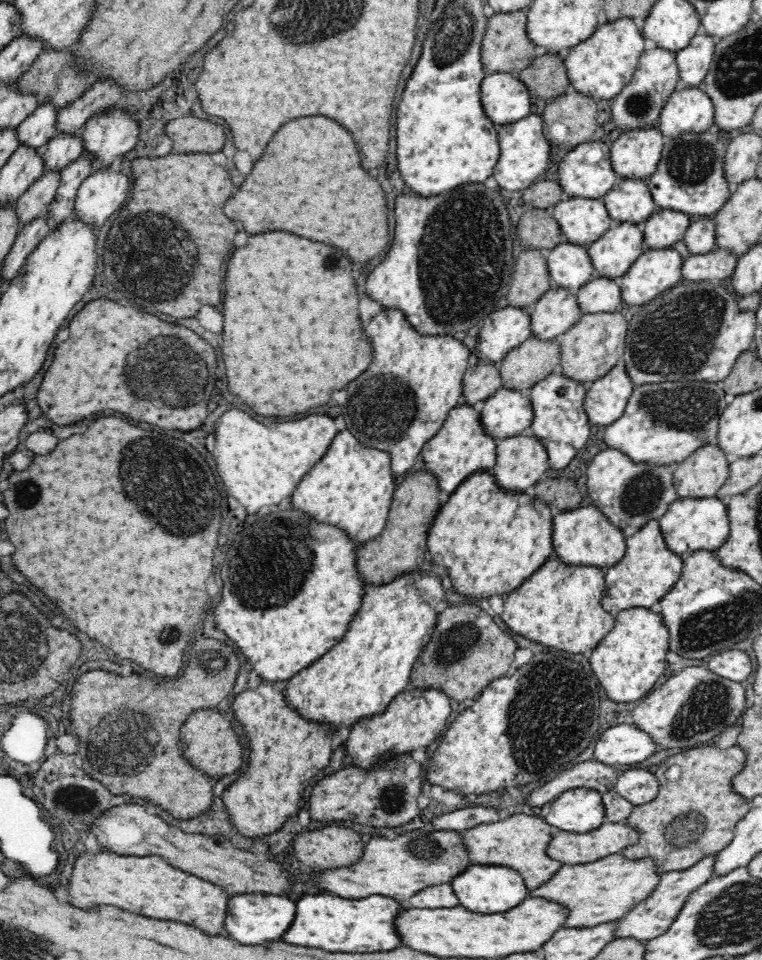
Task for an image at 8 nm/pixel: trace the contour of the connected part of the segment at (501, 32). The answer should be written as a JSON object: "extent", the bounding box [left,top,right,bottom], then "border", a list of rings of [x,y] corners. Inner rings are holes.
{"extent":[482,10,539,75],"border":[[[522,10],[494,14],[488,18],[484,38],[482,40],[482,64],[486,75],[495,73],[509,73],[518,75],[532,65],[539,50],[528,39],[527,16]]]}

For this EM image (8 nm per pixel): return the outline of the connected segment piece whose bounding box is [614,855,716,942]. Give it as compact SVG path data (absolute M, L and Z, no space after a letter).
M708 855L686 870L670 871L660 875L660 882L654 888L654 892L644 902L638 902L630 912L626 912L616 920L618 926L614 938L634 938L646 942L664 934L674 922L674 918L680 914L688 896L714 877L714 862L716 862L716 855Z

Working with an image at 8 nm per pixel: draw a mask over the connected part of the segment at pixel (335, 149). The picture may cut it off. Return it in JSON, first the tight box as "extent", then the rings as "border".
{"extent":[224,116,388,262],"border":[[[308,116],[284,124],[266,146],[264,156],[254,164],[252,174],[244,180],[240,192],[226,202],[224,212],[230,220],[240,220],[250,234],[286,230],[314,242],[336,246],[344,250],[352,262],[368,262],[388,246],[386,194],[362,168],[352,134],[324,116]]]}

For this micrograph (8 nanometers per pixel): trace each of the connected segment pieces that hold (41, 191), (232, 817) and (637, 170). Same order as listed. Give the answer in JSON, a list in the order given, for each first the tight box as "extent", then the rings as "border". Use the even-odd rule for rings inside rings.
[{"extent":[15,170,60,228],"border":[[[50,170],[38,178],[15,203],[15,211],[19,220],[19,228],[26,226],[28,222],[49,214],[49,206],[52,204],[60,184],[60,170]]]},{"extent":[221,681,334,838],"border":[[[262,681],[262,686],[258,686],[256,690],[238,694],[234,704],[231,705],[236,720],[240,722],[240,726],[248,738],[250,760],[248,760],[244,774],[228,786],[221,797],[229,814],[229,820],[234,828],[246,838],[274,834],[283,827],[285,820],[290,815],[298,813],[300,806],[297,802],[300,802],[306,786],[313,782],[312,778],[318,774],[319,770],[328,766],[332,752],[334,752],[330,745],[334,733],[333,728],[329,724],[302,718],[301,714],[298,714],[297,710],[294,710],[284,700],[285,686],[285,683],[282,682],[268,684],[268,682]]]},{"extent":[610,126,665,182],"border":[[[638,126],[636,130],[626,130],[612,143],[610,160],[614,172],[621,180],[640,179],[647,182],[655,173],[662,158],[665,137],[656,126]]]}]

